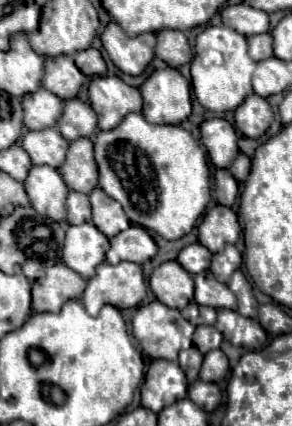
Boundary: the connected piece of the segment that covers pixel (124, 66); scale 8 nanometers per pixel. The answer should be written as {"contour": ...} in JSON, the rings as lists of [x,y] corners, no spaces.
{"contour":[[[110,21],[102,33],[102,45],[112,63],[126,75],[140,75],[150,65],[156,47],[154,33],[128,37],[118,23]]]}

